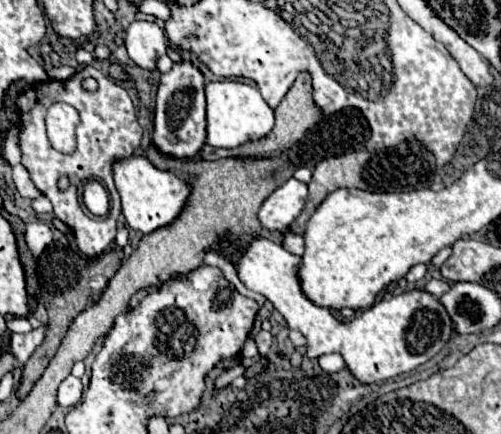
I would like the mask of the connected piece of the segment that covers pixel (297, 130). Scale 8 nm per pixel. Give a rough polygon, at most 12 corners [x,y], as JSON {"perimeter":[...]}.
{"perimeter":[[301,72],[275,110],[273,130],[237,148],[205,144],[205,160],[277,156],[313,124],[311,74]]}

